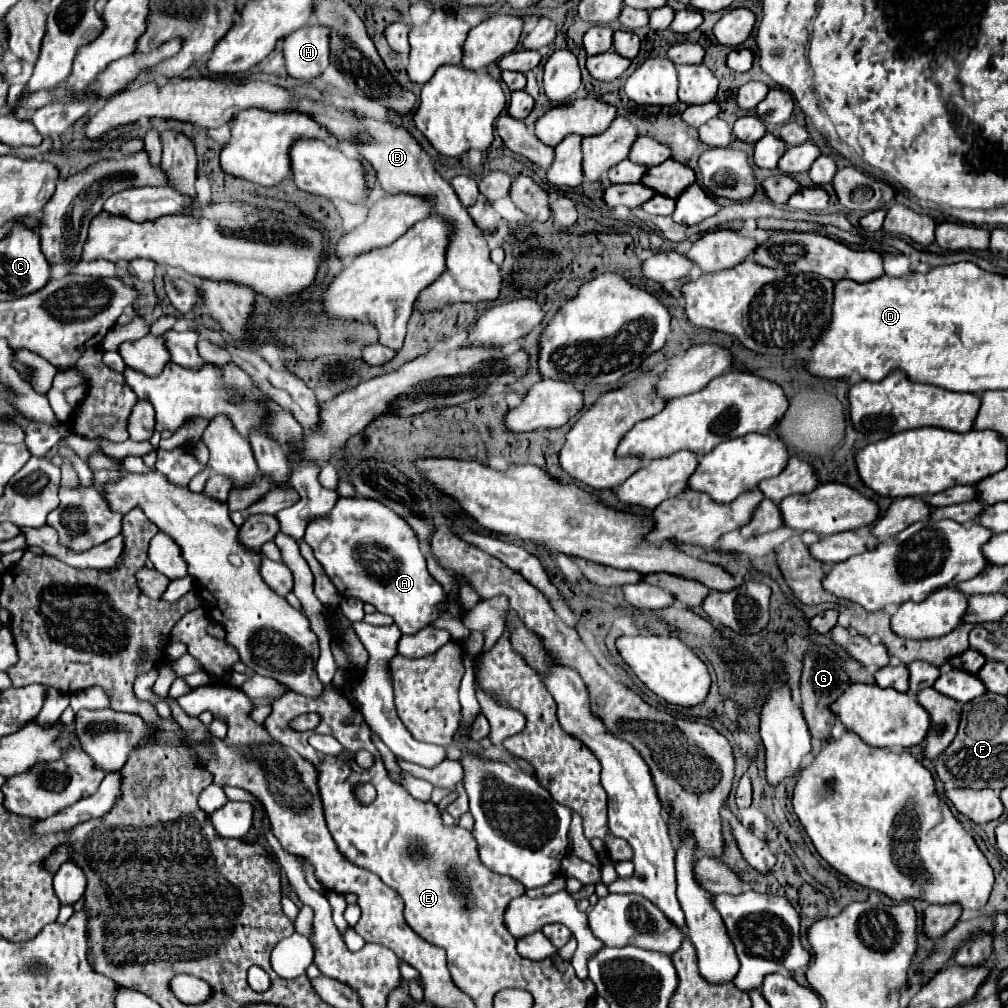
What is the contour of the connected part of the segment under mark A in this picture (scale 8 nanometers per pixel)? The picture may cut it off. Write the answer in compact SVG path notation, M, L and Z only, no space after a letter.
M339 498L327 518L313 520L303 540L313 548L325 574L341 596L353 596L389 614L403 634L417 634L445 612L445 590L429 574L419 540L393 510L369 498Z

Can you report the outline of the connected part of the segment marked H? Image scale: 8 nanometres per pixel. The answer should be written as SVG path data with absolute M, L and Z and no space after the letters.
M303 26L283 40L287 72L295 78L313 80L329 66L329 30Z

